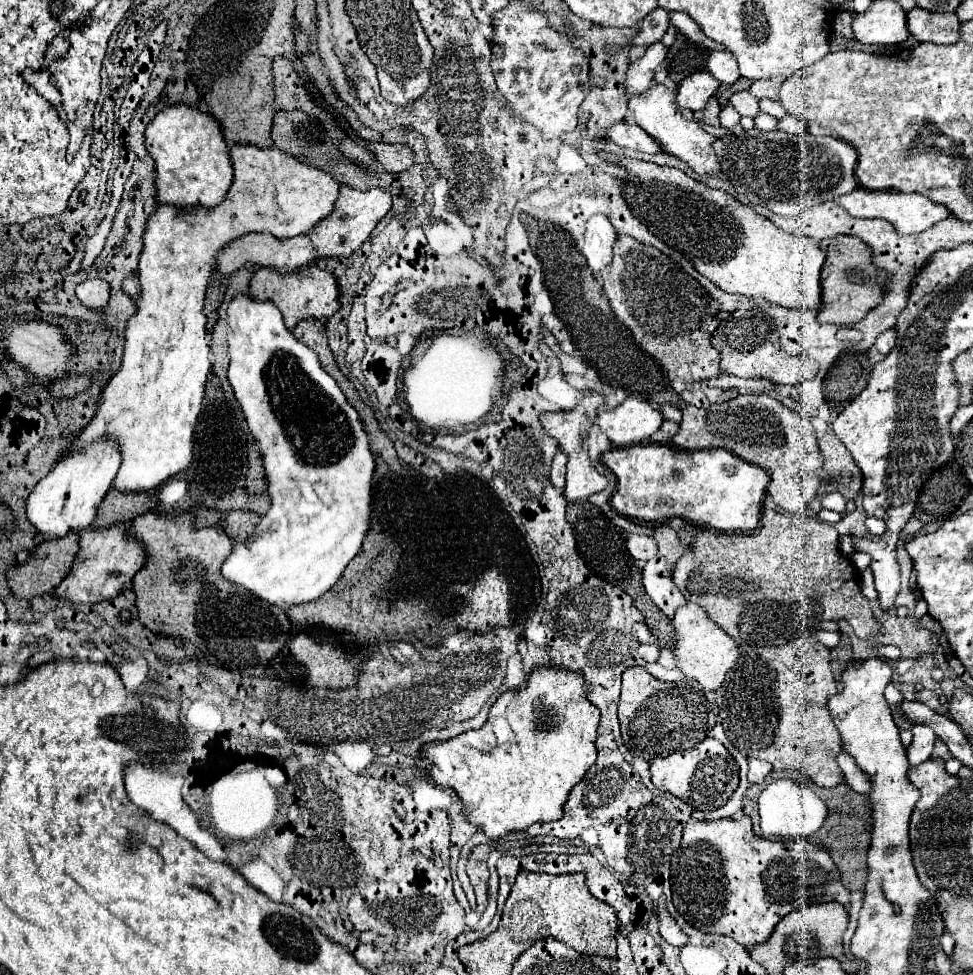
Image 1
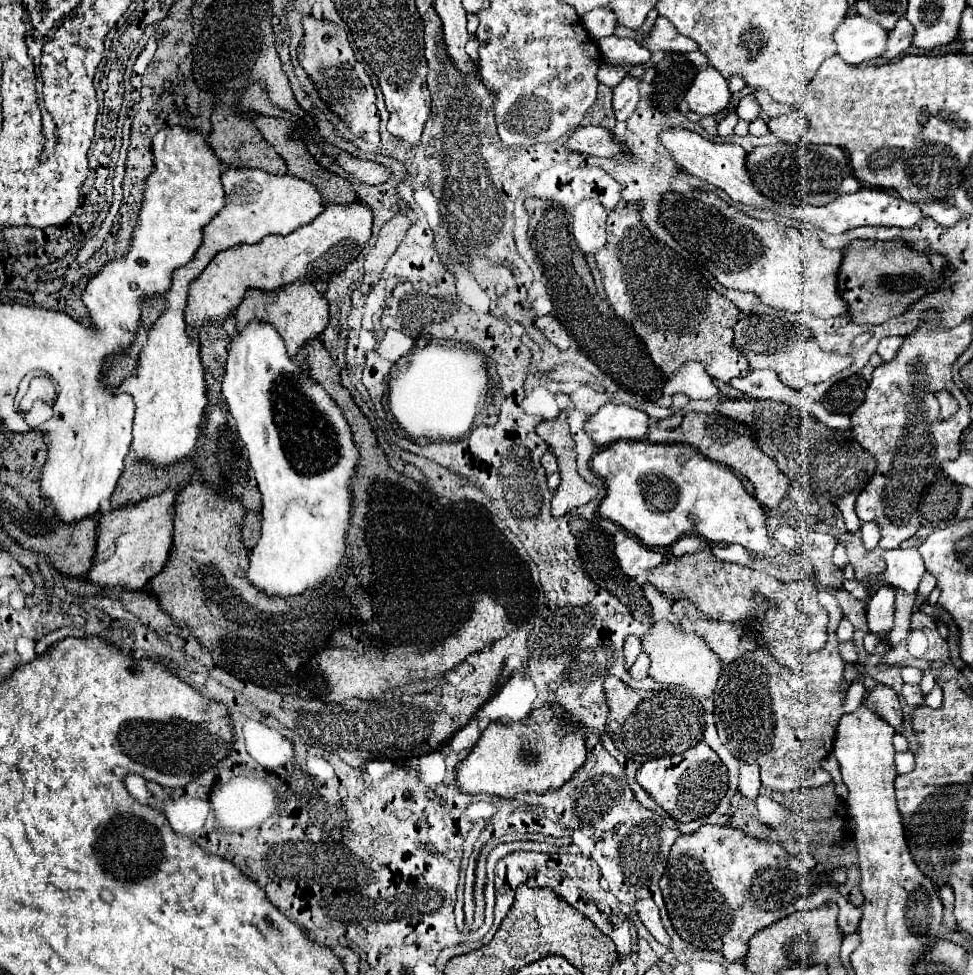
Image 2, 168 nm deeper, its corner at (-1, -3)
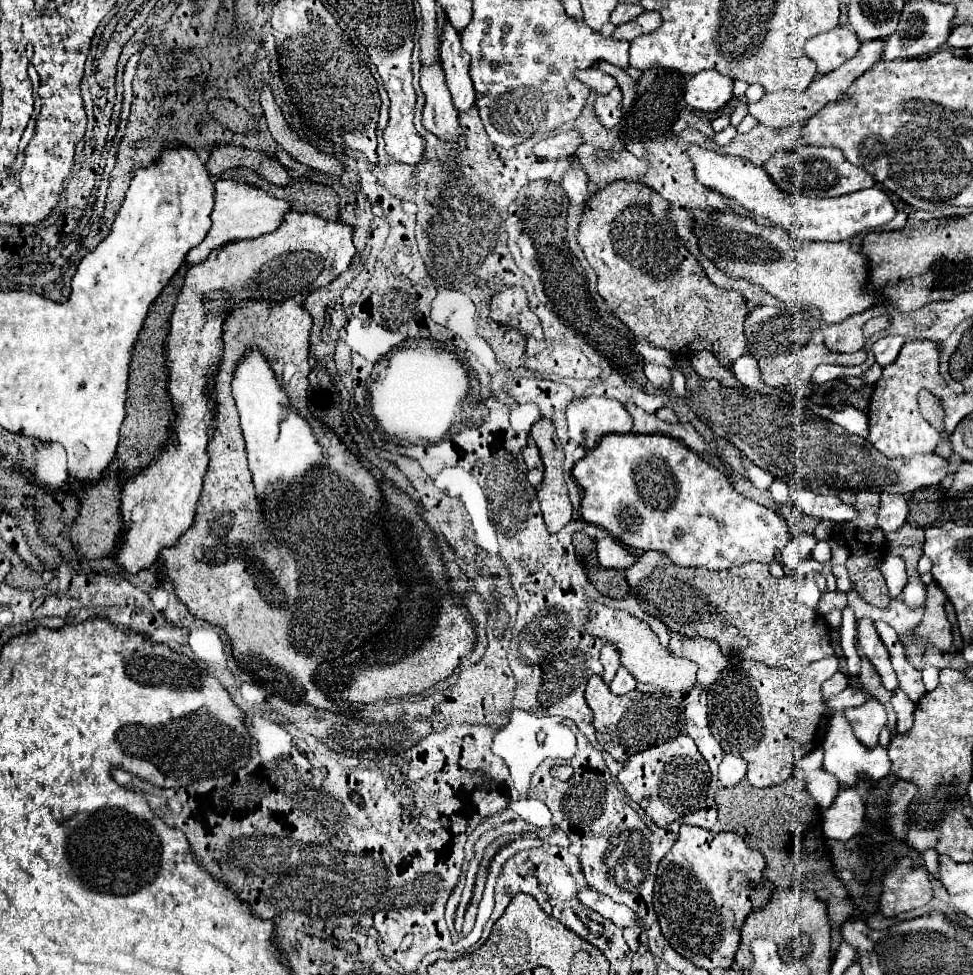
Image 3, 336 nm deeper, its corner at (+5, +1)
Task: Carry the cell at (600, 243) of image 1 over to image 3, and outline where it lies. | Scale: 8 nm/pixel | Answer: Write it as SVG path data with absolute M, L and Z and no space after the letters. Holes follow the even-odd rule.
M571 165L571 169L567 169L561 185L563 185L569 201L575 205L583 203L589 197L587 177L585 177L585 169L581 169L581 165Z

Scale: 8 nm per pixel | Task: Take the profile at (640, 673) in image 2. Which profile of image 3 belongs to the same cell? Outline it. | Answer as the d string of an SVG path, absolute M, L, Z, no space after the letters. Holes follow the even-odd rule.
M619 667L619 671L617 671L613 683L609 685L609 689L611 689L615 695L625 695L625 693L633 691L635 685L637 685L635 677L633 677L629 671L625 671L623 667Z

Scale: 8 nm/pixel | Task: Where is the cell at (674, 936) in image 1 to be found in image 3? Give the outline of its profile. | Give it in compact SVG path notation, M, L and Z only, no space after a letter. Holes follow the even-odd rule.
M585 889L585 891L577 893L577 899L581 901L581 905L597 911L601 917L609 919L611 923L615 923L619 927L633 927L635 923L639 923L637 915L629 907L615 903L609 897L595 893L593 889Z

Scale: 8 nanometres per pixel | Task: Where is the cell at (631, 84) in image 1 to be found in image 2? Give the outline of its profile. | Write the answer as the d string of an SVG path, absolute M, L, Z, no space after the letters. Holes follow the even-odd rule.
M627 75L615 89L613 89L613 109L617 115L617 121L625 121L633 115L641 95L639 95L639 77Z

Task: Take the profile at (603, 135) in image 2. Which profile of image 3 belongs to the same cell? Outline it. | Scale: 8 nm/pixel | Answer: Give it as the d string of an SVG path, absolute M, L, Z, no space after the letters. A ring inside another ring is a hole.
M567 131L567 133L557 133L553 137L547 137L545 141L537 143L533 147L533 153L539 161L549 161L549 159L569 159L575 155L577 147L581 145L581 135L579 131Z

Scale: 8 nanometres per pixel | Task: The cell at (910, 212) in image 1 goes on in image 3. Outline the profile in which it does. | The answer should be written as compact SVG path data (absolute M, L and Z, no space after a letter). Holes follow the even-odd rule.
M689 145L689 155L691 161L695 165L695 177L707 187L713 189L733 201L737 201L739 205L743 205L747 211L767 217L771 219L773 225L783 227L793 239L799 241L847 241L859 233L865 233L867 229L875 229L881 227L885 223L889 223L895 217L895 205L891 203L891 199L885 195L885 191L877 189L877 187L869 187L857 193L849 193L849 195L841 195L841 197L833 197L833 199L809 199L803 195L787 195L781 193L781 189L777 189L777 185L773 185L773 179L765 173L763 167L755 167L751 161L745 161L741 157L731 157L731 155L721 155L715 151L707 151L701 149L699 145Z

